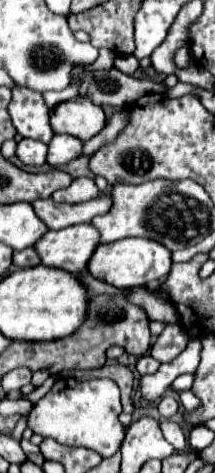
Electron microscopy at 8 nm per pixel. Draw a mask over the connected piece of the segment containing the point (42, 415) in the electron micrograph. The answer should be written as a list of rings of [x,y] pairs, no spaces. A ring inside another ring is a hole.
[[[56,379],[52,391],[32,407],[26,423],[34,433],[56,439],[62,445],[86,447],[100,457],[112,457],[124,439],[124,427],[119,421],[122,411],[120,389],[112,379]]]

